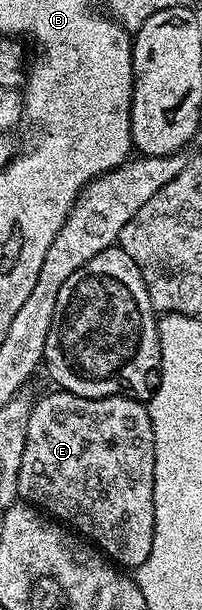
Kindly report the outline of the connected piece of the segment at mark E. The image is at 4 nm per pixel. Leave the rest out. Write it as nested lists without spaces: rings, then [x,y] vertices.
[[[53,389],[50,395],[42,397],[38,403],[32,404],[27,421],[27,439],[23,449],[23,465],[19,465],[19,481],[17,494],[24,502],[48,513],[54,520],[68,525],[76,534],[92,543],[102,555],[108,557],[118,568],[136,569],[151,557],[151,541],[155,533],[155,505],[153,490],[155,489],[155,433],[151,425],[149,408],[142,400],[129,399],[126,395],[112,395],[102,399],[79,397],[70,391]]]

